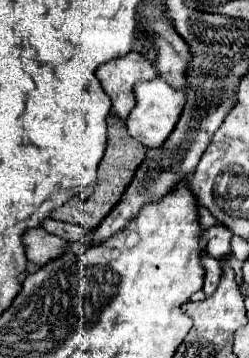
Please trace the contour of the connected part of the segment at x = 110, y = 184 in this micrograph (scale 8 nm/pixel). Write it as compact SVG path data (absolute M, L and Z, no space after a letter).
M110 114L108 116L108 148L104 152L104 158L98 166L98 182L96 182L96 192L92 196L78 196L78 198L72 198L70 202L66 202L64 206L56 208L52 212L52 218L54 220L62 220L62 222L72 222L72 224L78 224L86 234L92 234L92 230L98 228L98 224L112 212L114 204L122 198L126 186L130 184L130 180L134 178L138 166L142 164L146 156L146 148L140 144L140 142L134 142L134 138L128 136L128 130L126 130L126 124Z

